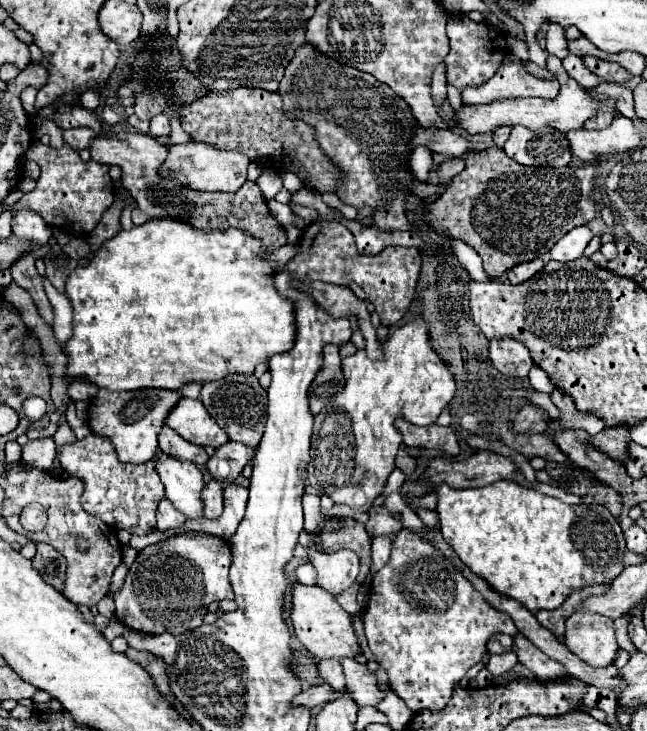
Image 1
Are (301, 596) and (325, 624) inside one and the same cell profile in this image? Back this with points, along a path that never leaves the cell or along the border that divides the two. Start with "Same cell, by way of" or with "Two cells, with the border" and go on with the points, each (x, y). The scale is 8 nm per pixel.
Same cell, by way of (313, 615)

